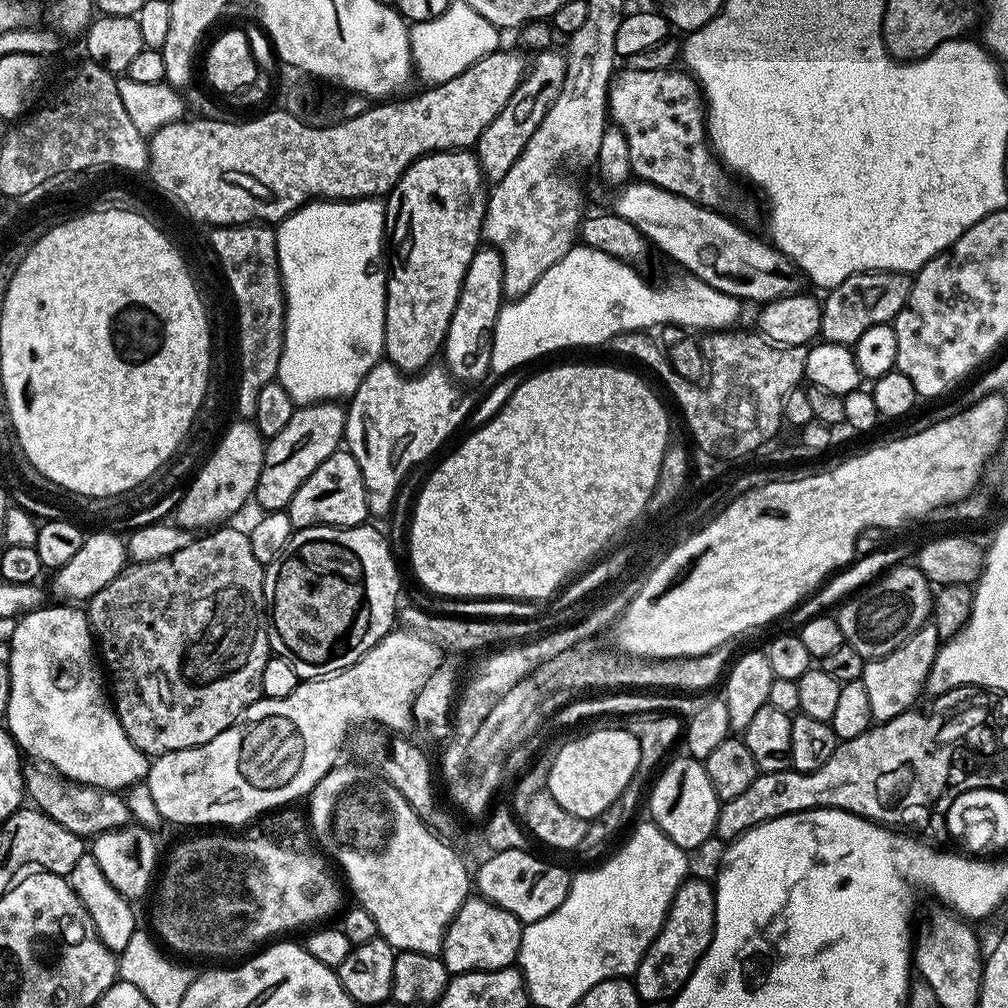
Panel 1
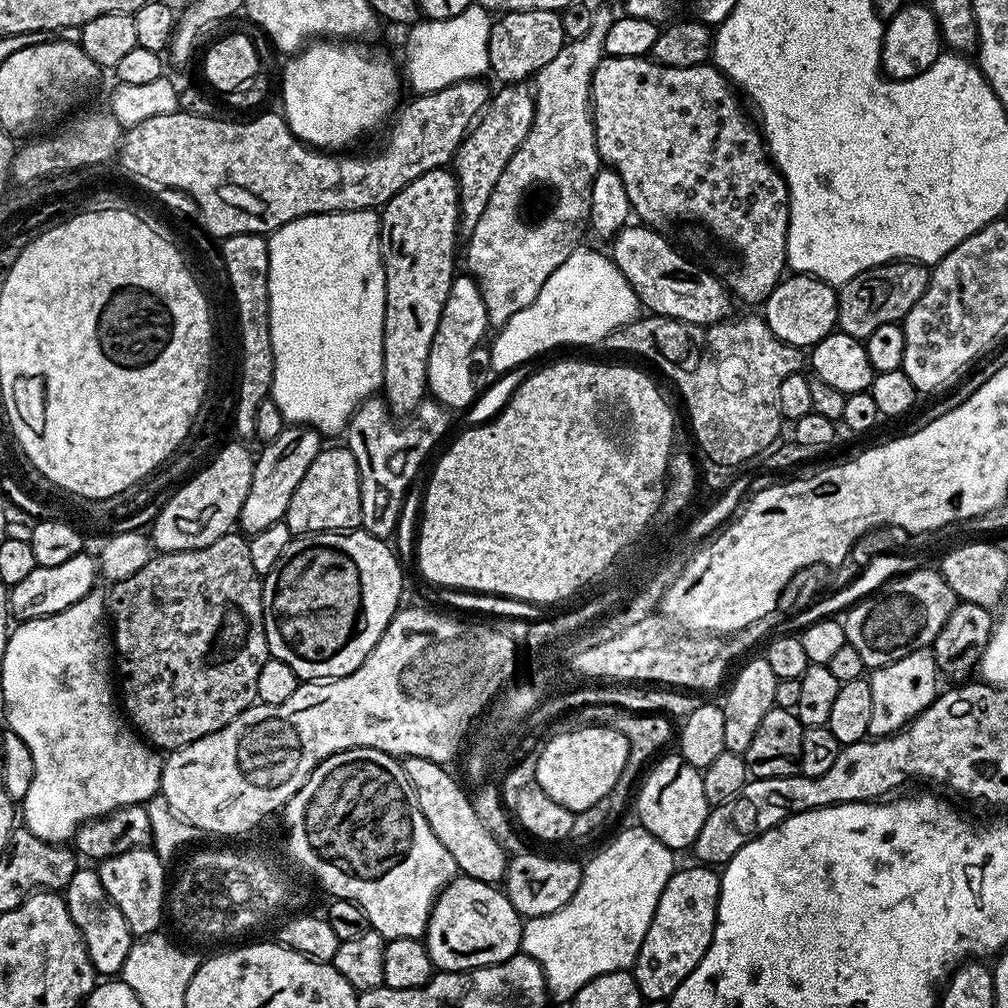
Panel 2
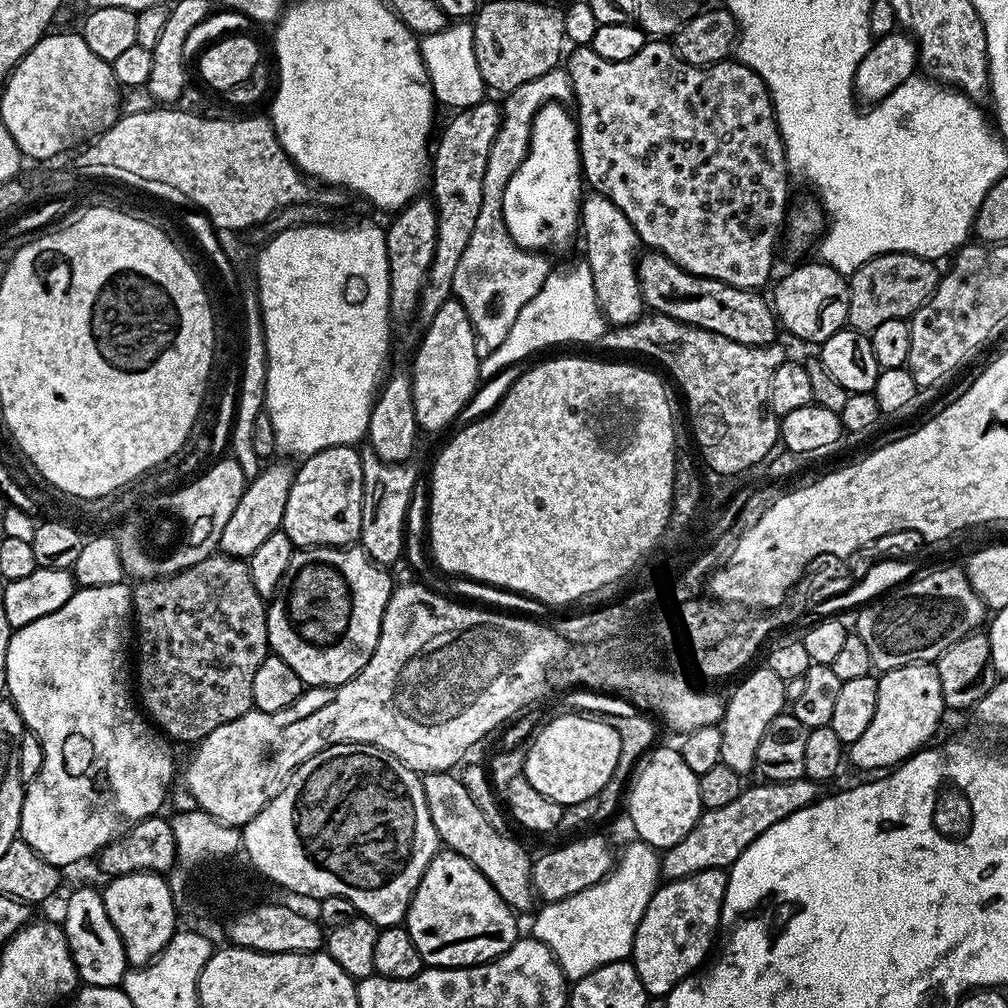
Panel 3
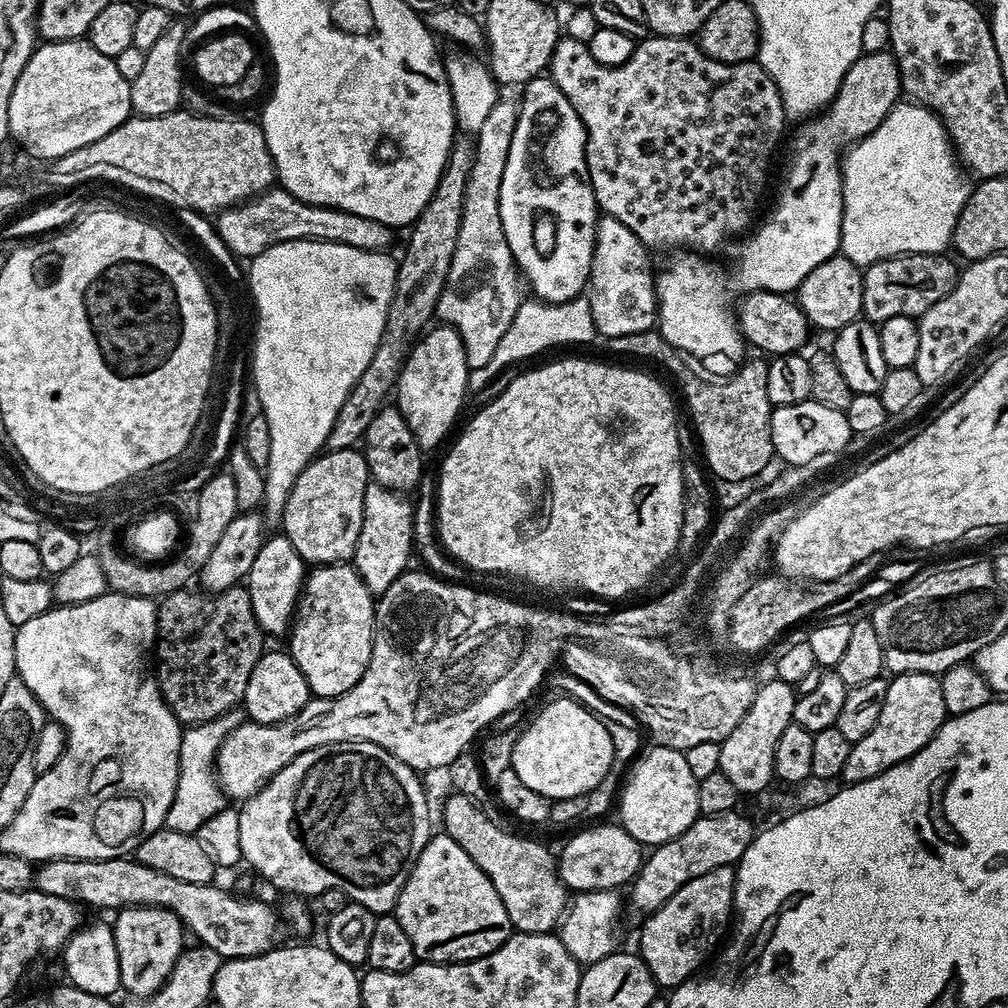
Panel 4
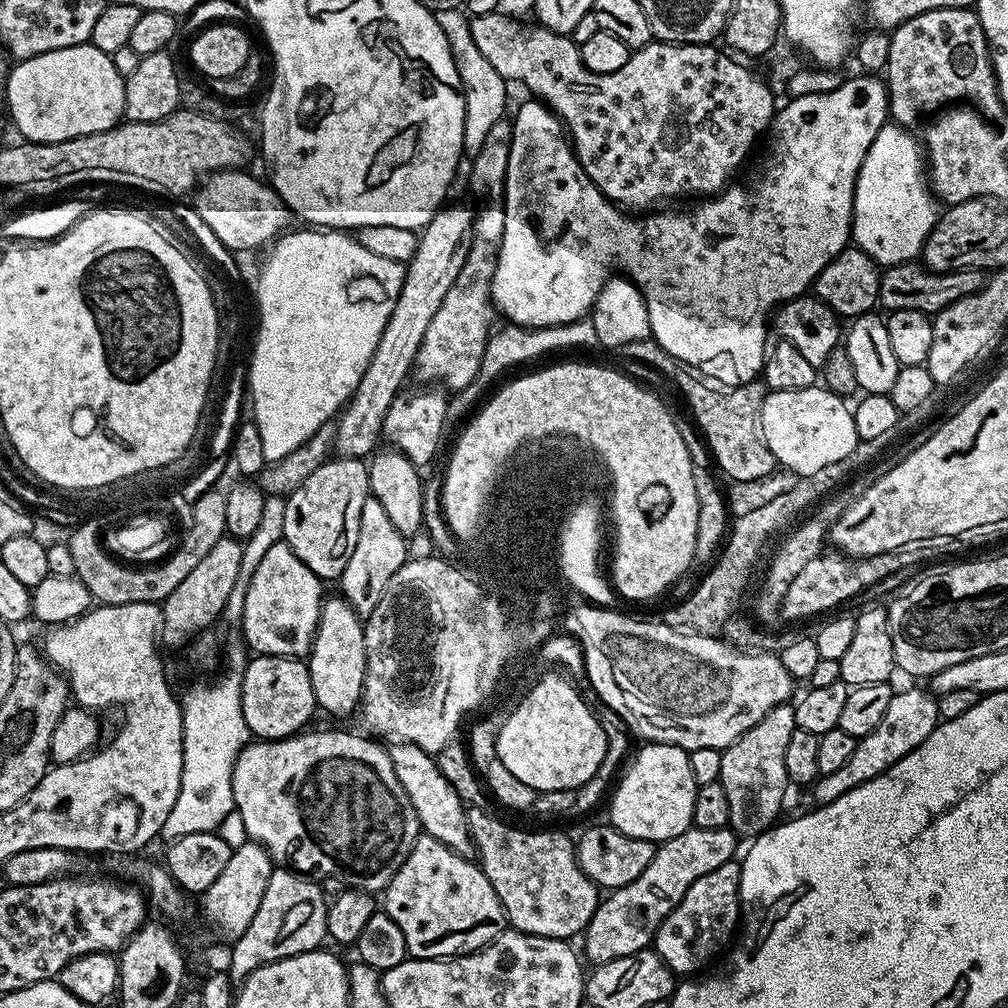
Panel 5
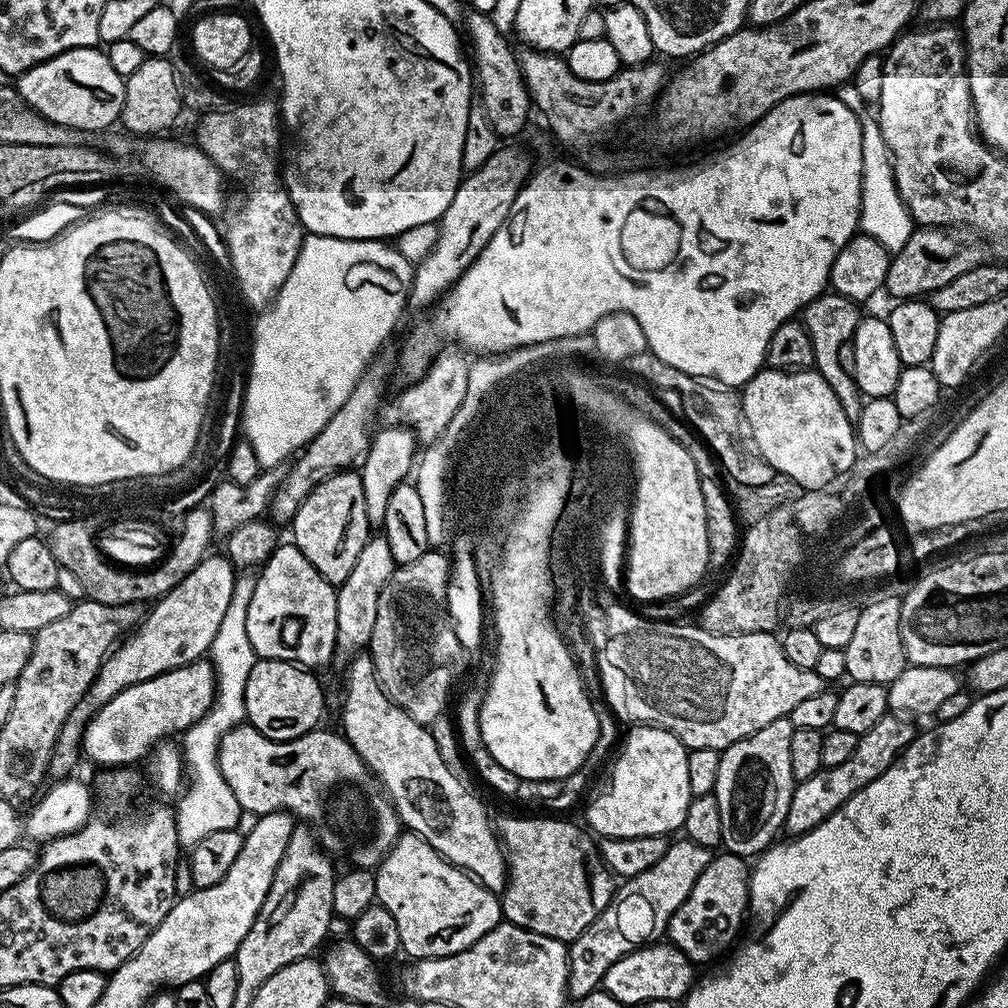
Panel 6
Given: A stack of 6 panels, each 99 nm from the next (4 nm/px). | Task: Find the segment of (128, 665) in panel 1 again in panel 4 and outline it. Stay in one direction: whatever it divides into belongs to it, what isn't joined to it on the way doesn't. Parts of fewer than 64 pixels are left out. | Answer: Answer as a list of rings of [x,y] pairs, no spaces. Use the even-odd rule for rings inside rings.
[[[237,586],[213,593],[192,591],[181,590],[163,597],[156,613],[154,675],[160,687],[160,697],[184,726],[210,722],[239,709],[244,702],[246,682],[250,682],[254,666],[266,651],[266,634],[261,630],[258,618],[254,618],[254,606],[247,587]]]

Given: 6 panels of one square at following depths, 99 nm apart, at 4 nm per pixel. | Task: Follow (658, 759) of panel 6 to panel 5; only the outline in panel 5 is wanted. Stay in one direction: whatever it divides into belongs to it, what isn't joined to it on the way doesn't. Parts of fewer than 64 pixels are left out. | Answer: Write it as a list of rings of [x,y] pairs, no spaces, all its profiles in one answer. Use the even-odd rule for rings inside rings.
[[[645,744],[636,757],[633,755],[627,761],[622,775],[615,781],[610,792],[612,805],[608,808],[607,819],[613,828],[630,838],[663,842],[693,827],[697,785],[691,758],[684,749],[673,744]]]

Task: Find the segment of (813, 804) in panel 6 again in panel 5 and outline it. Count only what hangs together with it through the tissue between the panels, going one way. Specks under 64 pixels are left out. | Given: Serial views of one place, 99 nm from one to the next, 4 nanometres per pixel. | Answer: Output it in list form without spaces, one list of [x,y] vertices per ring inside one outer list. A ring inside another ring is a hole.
[[[908,688],[905,692],[897,691],[890,698],[890,706],[886,706],[886,714],[882,714],[882,722],[878,722],[878,726],[874,726],[870,734],[857,739],[854,755],[841,768],[834,770],[834,774],[820,776],[816,783],[811,785],[810,792],[816,799],[815,803],[829,804],[842,798],[842,794],[870,782],[870,778],[878,778],[878,774],[894,766],[894,762],[906,758],[910,750],[922,746],[922,742],[926,742],[926,738],[935,730],[939,720],[938,700],[931,691],[923,692],[920,688]]]

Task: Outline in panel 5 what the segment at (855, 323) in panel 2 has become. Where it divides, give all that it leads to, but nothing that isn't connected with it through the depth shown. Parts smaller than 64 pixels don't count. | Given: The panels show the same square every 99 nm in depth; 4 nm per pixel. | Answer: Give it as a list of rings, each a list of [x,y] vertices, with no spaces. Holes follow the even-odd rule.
[[[905,262],[885,267],[880,274],[879,307],[888,312],[918,310],[935,314],[962,298],[979,292],[986,276],[979,268],[956,268],[953,272],[929,272],[920,262]]]

